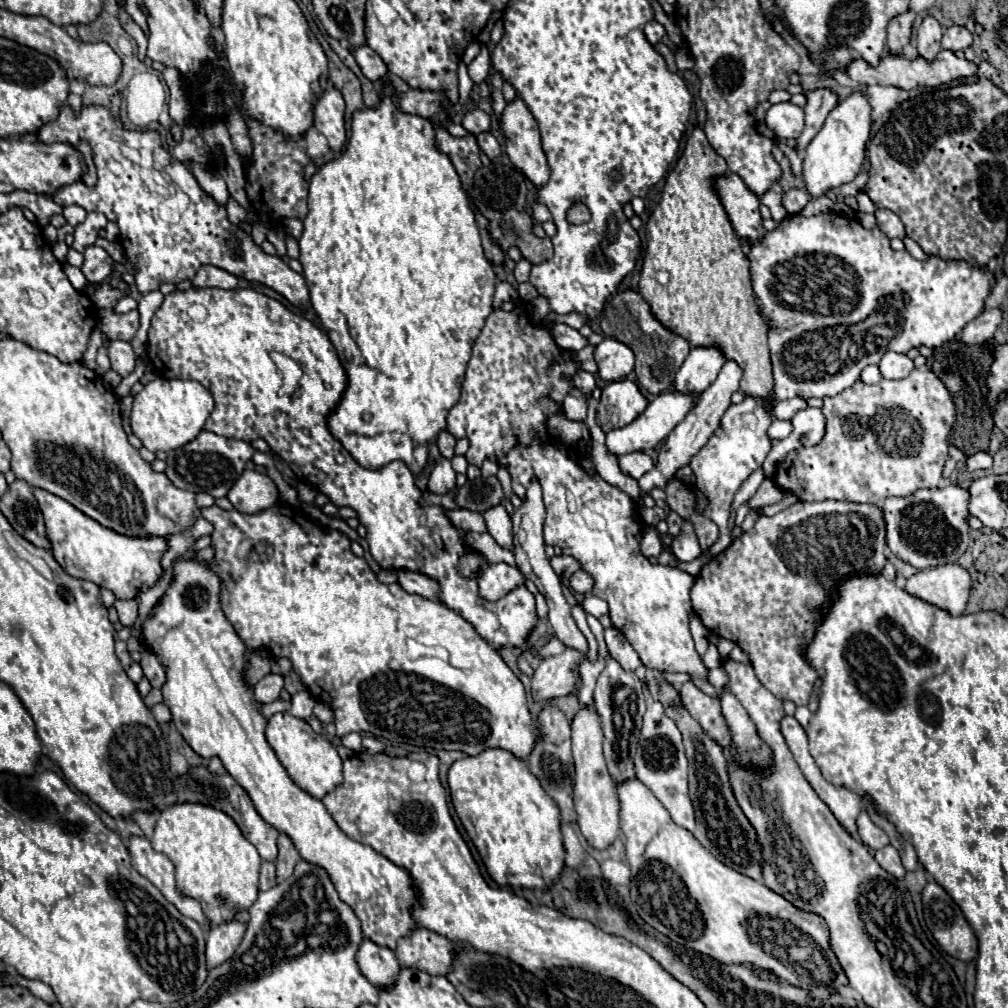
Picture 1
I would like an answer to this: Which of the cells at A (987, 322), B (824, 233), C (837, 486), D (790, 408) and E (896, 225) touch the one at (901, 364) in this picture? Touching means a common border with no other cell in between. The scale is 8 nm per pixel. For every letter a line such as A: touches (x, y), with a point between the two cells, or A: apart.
A: apart
B: touches (893, 351)
C: touches (899, 379)
D: apart
E: apart

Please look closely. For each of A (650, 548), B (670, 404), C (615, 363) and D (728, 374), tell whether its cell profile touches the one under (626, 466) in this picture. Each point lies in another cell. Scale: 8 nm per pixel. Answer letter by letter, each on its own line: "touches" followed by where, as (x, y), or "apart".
A: apart
B: touches (634, 451)
C: apart
D: touches (647, 471)

